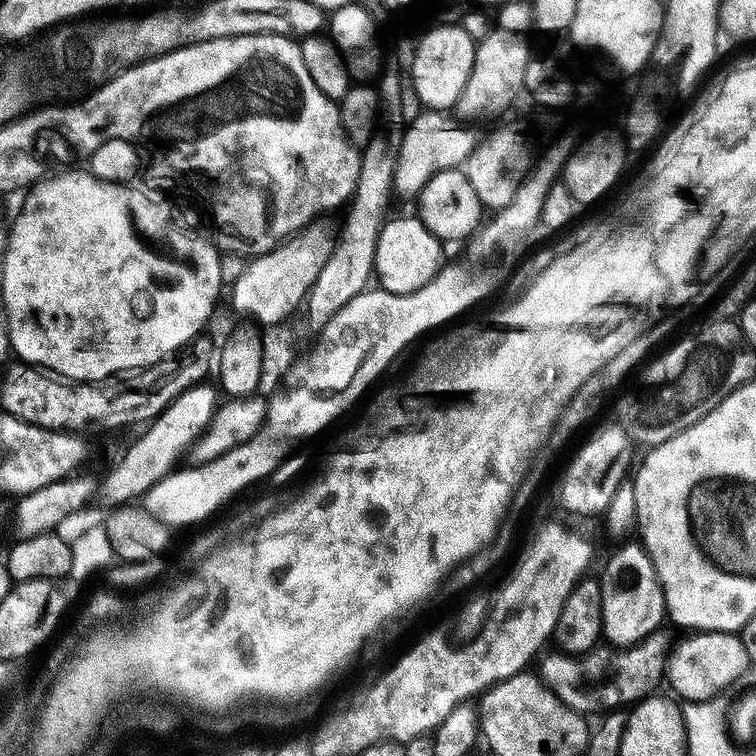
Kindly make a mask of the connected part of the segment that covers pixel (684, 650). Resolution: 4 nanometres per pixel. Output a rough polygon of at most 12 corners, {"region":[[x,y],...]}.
{"region":[[695,633],[666,662],[687,703],[727,691],[751,664],[737,633]]}

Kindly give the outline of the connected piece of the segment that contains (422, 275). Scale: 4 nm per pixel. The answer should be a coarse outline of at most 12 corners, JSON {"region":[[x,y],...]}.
{"region":[[415,215],[389,219],[374,276],[393,294],[422,290],[441,241]]}

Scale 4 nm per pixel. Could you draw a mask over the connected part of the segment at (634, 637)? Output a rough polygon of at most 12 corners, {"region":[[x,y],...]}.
{"region":[[639,543],[598,579],[602,636],[631,646],[665,623],[664,591]]}

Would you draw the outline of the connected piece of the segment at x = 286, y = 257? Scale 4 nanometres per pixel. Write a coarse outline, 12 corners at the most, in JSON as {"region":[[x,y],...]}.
{"region":[[309,226],[249,259],[232,304],[283,324],[308,298],[335,239]]}

